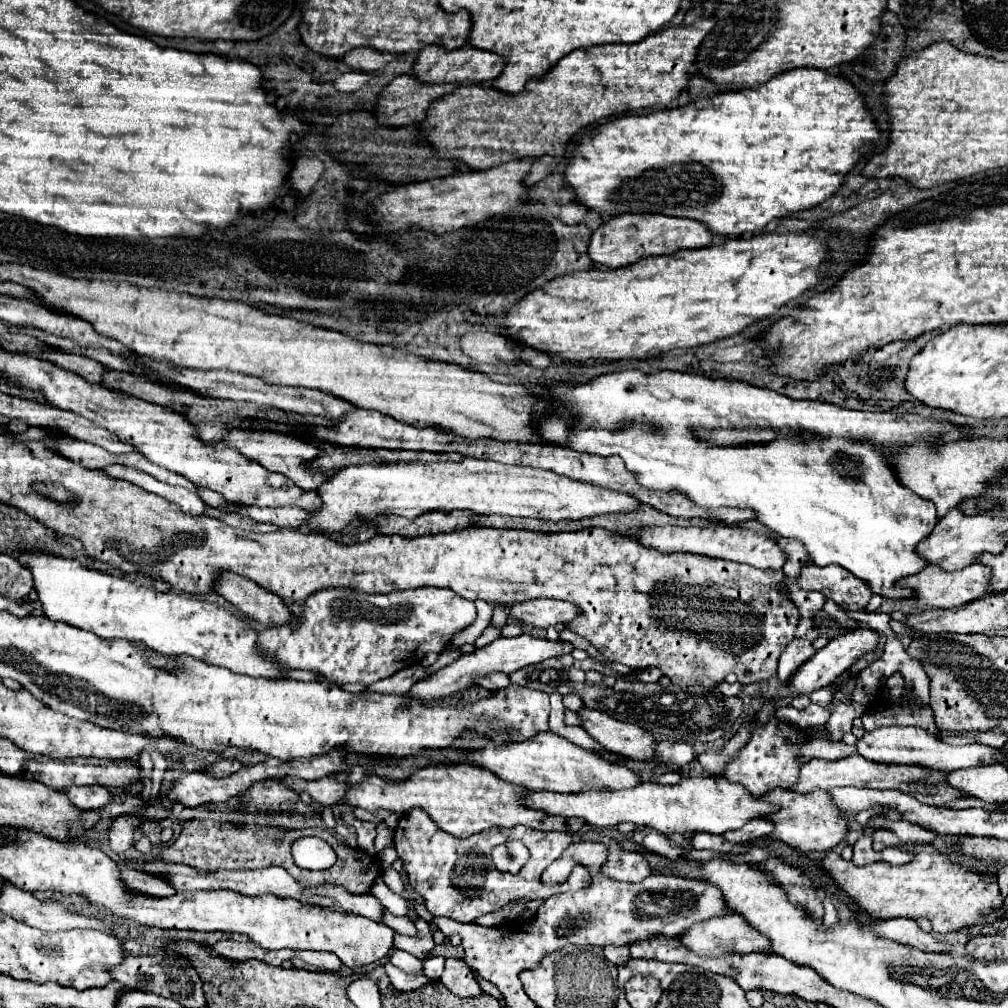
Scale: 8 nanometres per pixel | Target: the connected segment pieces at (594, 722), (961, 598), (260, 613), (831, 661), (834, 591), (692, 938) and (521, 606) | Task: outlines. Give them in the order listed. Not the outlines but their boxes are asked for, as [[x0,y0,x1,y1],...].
[[579,707,657,765],[907,563,999,609],[213,571,293,625],[785,631,879,699],[797,565,871,611],[679,913,771,957],[507,599,581,629]]

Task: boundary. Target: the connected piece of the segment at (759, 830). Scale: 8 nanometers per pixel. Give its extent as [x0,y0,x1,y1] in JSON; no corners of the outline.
[725,819,773,843]

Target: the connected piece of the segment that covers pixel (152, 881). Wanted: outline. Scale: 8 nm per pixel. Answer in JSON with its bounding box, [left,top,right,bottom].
[121,867,175,897]

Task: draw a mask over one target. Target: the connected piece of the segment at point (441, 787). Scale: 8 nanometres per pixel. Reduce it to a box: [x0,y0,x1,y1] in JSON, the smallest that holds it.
[281,765,547,839]

